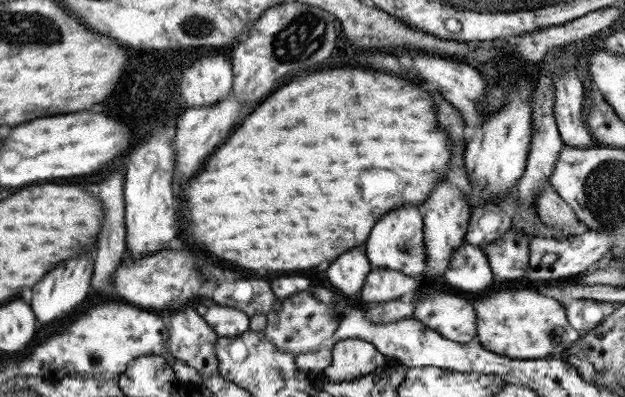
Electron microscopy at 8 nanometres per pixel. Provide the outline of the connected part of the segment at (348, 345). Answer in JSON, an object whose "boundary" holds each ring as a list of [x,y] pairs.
{"boundary":[[[343,339],[330,345],[333,360],[331,366],[324,371],[327,380],[355,380],[388,362],[375,345],[366,340]]]}

